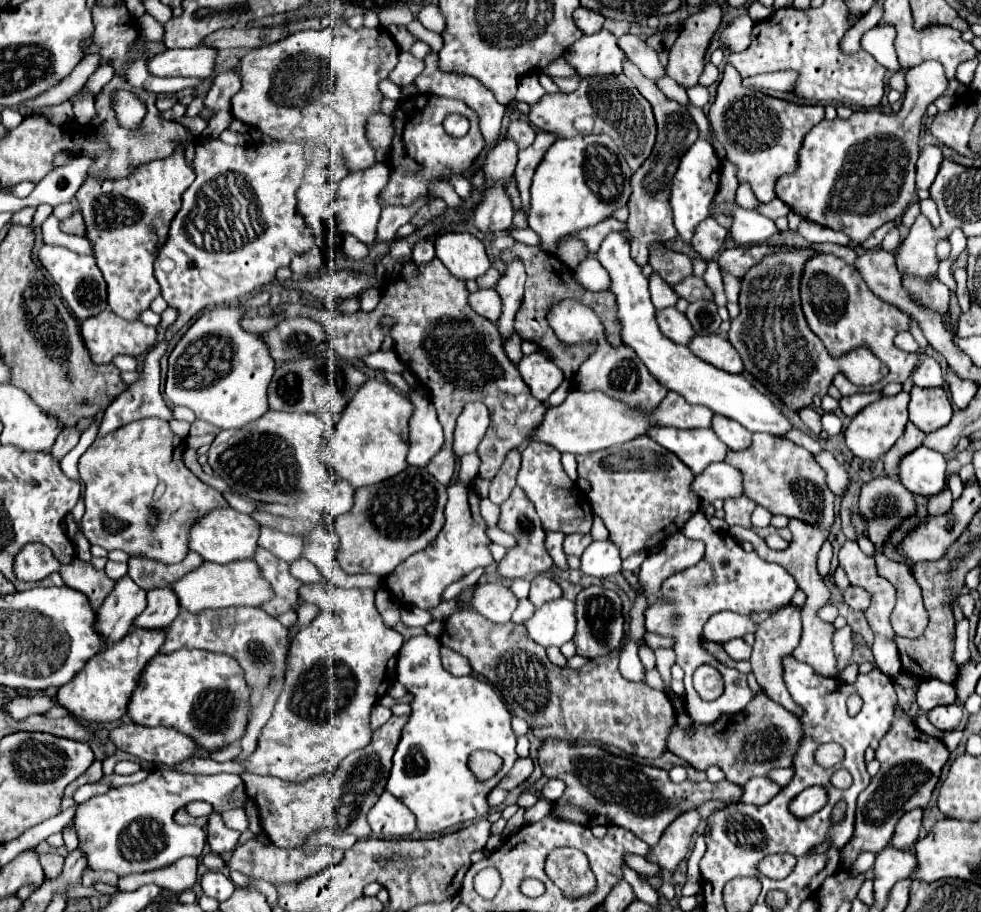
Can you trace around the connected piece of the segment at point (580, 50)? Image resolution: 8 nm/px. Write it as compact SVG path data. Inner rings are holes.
M600 30L592 36L582 36L566 50L566 60L578 70L578 74L620 74L626 60L624 52L616 44L616 36L608 30Z

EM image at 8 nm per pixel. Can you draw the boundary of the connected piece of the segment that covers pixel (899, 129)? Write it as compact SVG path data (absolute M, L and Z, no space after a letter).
M936 60L924 62L918 68L910 68L906 72L908 90L904 94L904 104L898 114L882 114L882 112L854 112L850 120L824 120L822 124L814 126L802 144L800 152L800 166L798 172L790 176L782 176L776 184L776 196L790 206L792 212L800 214L802 218L816 222L820 226L840 230L852 238L854 244L862 244L876 228L882 224L896 220L904 214L906 206L914 198L914 174L916 174L916 160L918 160L918 132L920 120L926 114L926 108L944 94L948 88L948 78L944 74L944 66Z

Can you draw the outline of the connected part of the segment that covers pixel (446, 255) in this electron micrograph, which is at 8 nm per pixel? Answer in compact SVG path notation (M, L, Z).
M448 232L434 240L436 256L462 280L478 278L490 268L484 244L468 232Z

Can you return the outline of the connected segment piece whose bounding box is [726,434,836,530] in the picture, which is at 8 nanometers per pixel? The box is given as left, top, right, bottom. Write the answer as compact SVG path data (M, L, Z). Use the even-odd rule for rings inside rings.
M754 434L752 448L746 448L746 452L730 450L726 462L744 474L744 494L756 504L764 506L772 514L782 514L810 526L832 530L836 518L836 496L826 484L826 472L806 448L796 446L790 440L772 440L772 436Z

